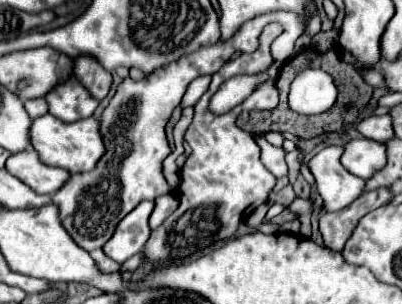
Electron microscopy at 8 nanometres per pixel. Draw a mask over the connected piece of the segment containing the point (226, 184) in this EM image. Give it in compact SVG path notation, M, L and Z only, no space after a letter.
M278 23L267 25L260 36L259 49L255 53L241 53L239 57L227 61L217 73L213 73L209 91L195 105L193 123L189 125L189 129L185 133L185 141L191 145L193 151L187 157L185 167L181 169L181 185L177 189L179 207L163 221L161 227L151 231L151 237L145 245L145 259L159 261L159 259L169 259L173 255L175 255L175 259L181 259L191 253L205 251L219 239L219 235L221 235L221 239L233 237L233 233L237 231L237 227L243 219L245 209L267 201L267 195L275 185L275 175L261 163L261 159L259 159L261 149L259 149L257 141L253 139L253 135L239 129L235 125L235 119L239 117L239 113L243 109L271 109L271 107L275 107L279 101L275 83L267 81L249 99L245 99L245 103L241 103L239 107L231 109L225 115L213 115L207 109L207 105L209 105L211 95L219 89L219 85L225 79L229 79L233 75L241 75L241 73L259 73L259 71L267 69L273 63L270 45L273 39L282 32L283 29Z

